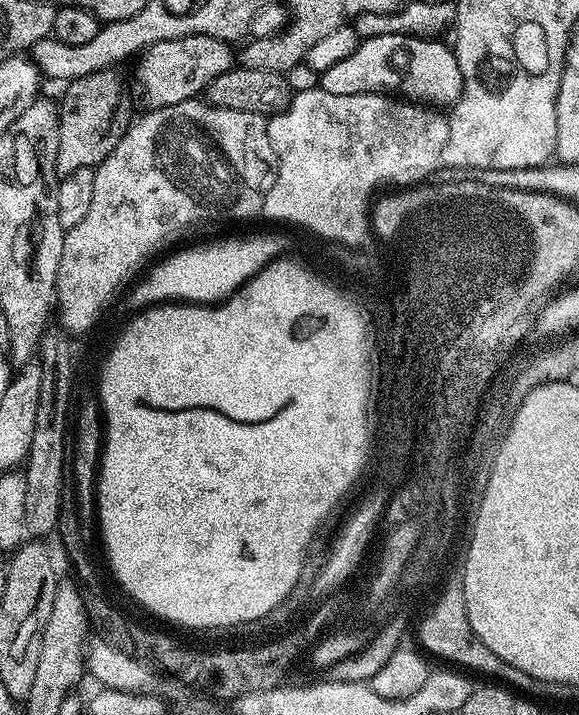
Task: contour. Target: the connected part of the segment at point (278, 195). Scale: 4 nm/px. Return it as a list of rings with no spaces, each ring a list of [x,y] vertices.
[[[319,86],[295,93],[288,109],[268,120],[270,142],[276,151],[276,181],[264,199],[263,215],[272,222],[285,220],[288,226],[304,221],[341,240],[360,240],[368,189],[424,182],[441,167],[442,146],[448,141],[448,122],[436,112],[439,111],[388,94],[359,92],[347,96],[330,94]]]

